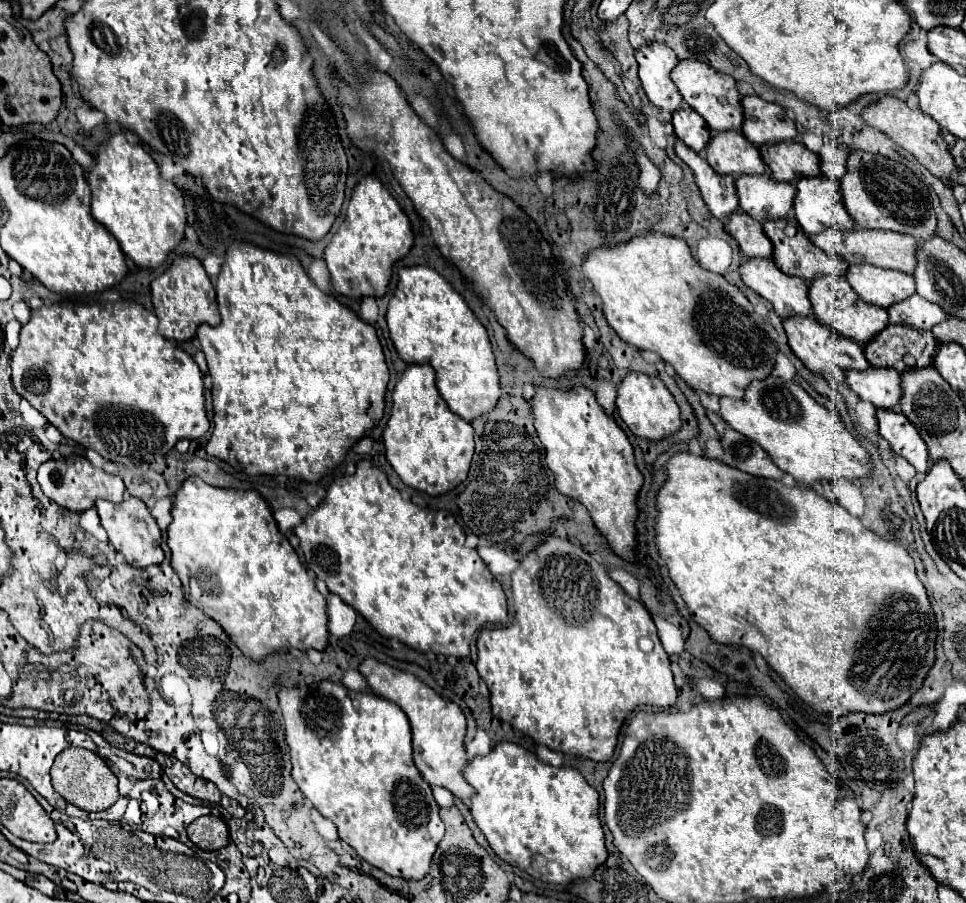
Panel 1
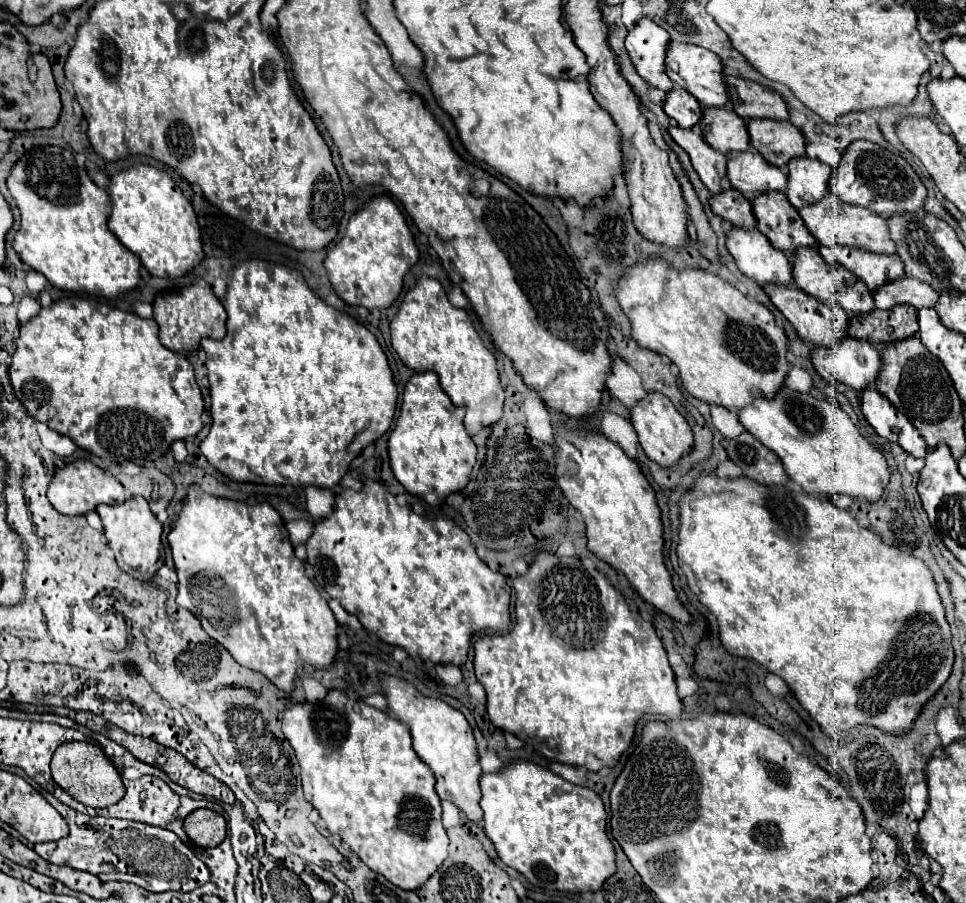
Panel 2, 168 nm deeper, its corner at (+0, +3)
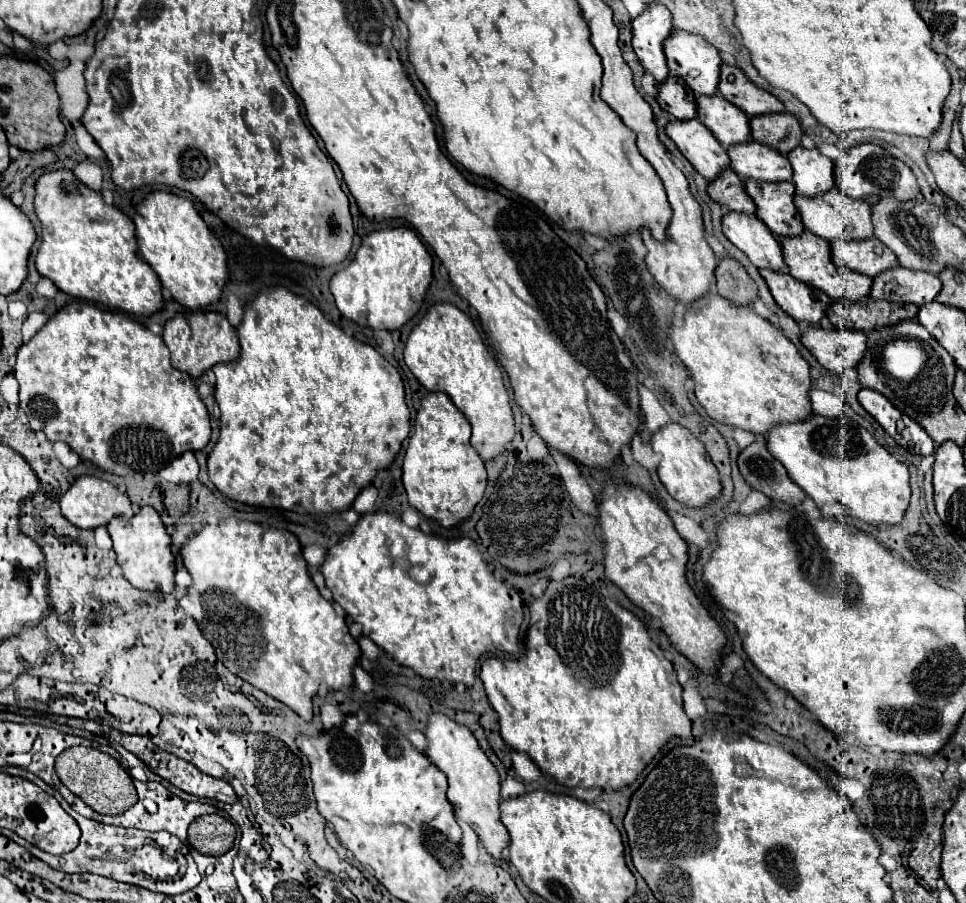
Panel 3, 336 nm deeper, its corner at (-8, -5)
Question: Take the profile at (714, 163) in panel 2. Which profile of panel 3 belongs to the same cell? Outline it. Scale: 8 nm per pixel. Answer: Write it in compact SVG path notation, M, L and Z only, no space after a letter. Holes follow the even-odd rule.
M673 119L665 125L665 133L707 181L713 181L729 167L727 149L711 135L711 131L707 131L707 127L703 127L703 123L699 123L699 119Z

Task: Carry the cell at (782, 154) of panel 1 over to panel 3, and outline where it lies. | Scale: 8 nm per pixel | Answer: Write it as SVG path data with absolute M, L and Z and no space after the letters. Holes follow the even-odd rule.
M787 111L775 115L751 117L751 137L759 143L771 145L779 153L787 155L793 147L801 145L801 125L799 119Z

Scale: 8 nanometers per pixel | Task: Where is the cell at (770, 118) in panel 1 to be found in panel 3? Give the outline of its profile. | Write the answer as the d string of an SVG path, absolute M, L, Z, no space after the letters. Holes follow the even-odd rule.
M721 65L721 75L719 75L719 85L717 91L733 105L737 105L741 111L745 111L749 117L753 115L765 115L765 113L781 113L785 111L783 103L767 93L765 89L759 89L757 85L753 85L739 67L735 65ZM735 75L733 81L729 81L727 77Z

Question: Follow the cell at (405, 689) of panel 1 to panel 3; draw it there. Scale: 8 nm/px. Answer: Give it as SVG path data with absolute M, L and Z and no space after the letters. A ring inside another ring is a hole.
M431 715L427 729L427 757L431 763L439 767L447 775L449 789L447 799L455 809L455 817L465 821L481 839L483 847L493 859L503 859L503 851L509 845L509 833L501 823L499 817L499 803L501 799L501 783L495 765L487 759L487 755L477 745L477 739L465 725L457 725L455 721L447 719L445 715Z

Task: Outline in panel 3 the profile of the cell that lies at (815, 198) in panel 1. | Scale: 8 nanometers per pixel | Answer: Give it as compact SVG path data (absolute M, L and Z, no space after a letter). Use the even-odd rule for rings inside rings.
M799 145L791 149L787 157L793 165L793 183L797 195L815 197L835 187L835 163L821 155L817 147L805 149Z

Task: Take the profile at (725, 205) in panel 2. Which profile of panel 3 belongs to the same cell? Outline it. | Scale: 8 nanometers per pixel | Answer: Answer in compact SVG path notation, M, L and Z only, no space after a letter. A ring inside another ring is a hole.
M727 169L719 179L713 179L707 185L707 193L711 195L713 201L723 205L729 211L741 211L741 213L755 213L755 203L753 199L745 193L743 183L735 171Z

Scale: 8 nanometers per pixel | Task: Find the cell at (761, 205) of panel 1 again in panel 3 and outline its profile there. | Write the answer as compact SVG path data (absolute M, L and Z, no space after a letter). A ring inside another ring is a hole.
M749 139L749 143L737 143L727 149L731 159L731 169L741 177L759 181L791 181L791 163L785 155L779 155L773 147Z

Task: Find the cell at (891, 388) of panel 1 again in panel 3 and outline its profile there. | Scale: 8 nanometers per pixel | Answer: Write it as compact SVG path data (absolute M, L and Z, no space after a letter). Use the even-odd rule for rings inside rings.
M807 325L801 333L801 343L825 369L833 371L835 375L845 375L847 369L855 369L865 353L863 331Z

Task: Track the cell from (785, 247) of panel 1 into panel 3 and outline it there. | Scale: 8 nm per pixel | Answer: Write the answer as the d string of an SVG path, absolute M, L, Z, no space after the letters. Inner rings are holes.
M745 181L747 195L755 201L755 215L779 237L803 233L799 211L795 211L793 183L751 183Z

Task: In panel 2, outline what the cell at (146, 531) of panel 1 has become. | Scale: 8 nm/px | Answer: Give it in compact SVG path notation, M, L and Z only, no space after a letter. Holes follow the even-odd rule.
M129 497L121 505L99 505L97 513L103 521L105 537L115 553L119 567L123 567L123 571L135 579L151 579L163 565L163 561L161 561L161 523L151 513L147 501L143 497Z

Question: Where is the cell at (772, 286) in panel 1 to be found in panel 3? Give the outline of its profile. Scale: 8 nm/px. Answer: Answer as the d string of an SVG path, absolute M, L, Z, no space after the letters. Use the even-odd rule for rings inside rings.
M727 211L723 215L723 233L737 249L749 257L757 269L787 271L777 237L767 231L767 225L757 219L757 215Z

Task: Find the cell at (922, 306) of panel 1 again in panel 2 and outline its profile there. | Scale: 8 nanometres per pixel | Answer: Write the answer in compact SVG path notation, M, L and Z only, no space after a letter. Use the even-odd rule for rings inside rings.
M905 275L899 281L887 283L881 289L877 289L873 293L873 299L875 299L875 305L883 311L889 311L891 307L897 307L897 305L911 305L915 309L923 309L923 307L935 307L939 293L927 283Z

